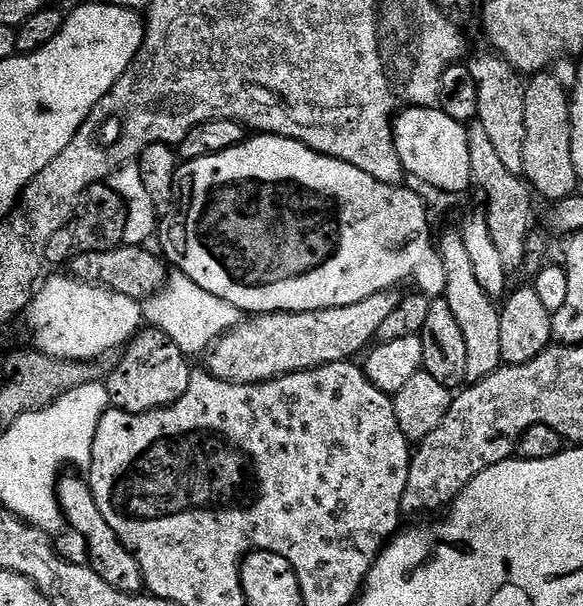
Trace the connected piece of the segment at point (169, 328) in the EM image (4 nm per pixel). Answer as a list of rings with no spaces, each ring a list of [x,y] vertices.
[[[177,271],[167,276],[165,285],[158,293],[146,298],[142,305],[142,315],[147,326],[162,330],[187,355],[205,354],[219,337],[240,323],[240,311],[235,305],[216,295],[208,295],[204,287],[196,287],[188,275]]]

